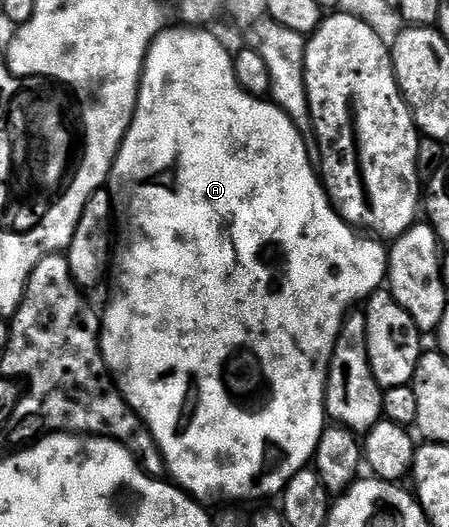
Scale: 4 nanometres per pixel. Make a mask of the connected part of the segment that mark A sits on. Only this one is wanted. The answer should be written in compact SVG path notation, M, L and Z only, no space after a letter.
M180 25L174 30L162 30L149 46L135 116L109 174L107 189L112 198L116 230L111 257L114 298L101 318L101 355L119 392L153 433L165 457L168 477L186 494L198 500L269 498L272 494L280 495L287 483L314 461L319 436L323 436L327 425L325 385L337 337L351 308L364 303L374 290L382 289L389 272L389 252L384 245L380 246L380 241L362 236L338 214L329 201L315 163L307 156L307 144L303 144L299 128L295 128L276 102L249 94L241 87L235 76L231 50L209 28Z

